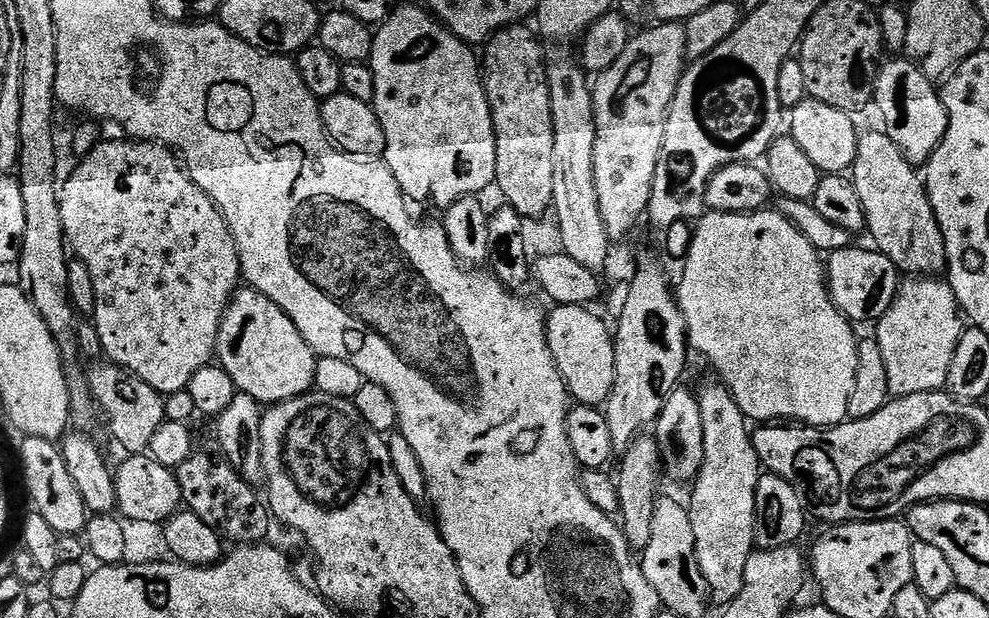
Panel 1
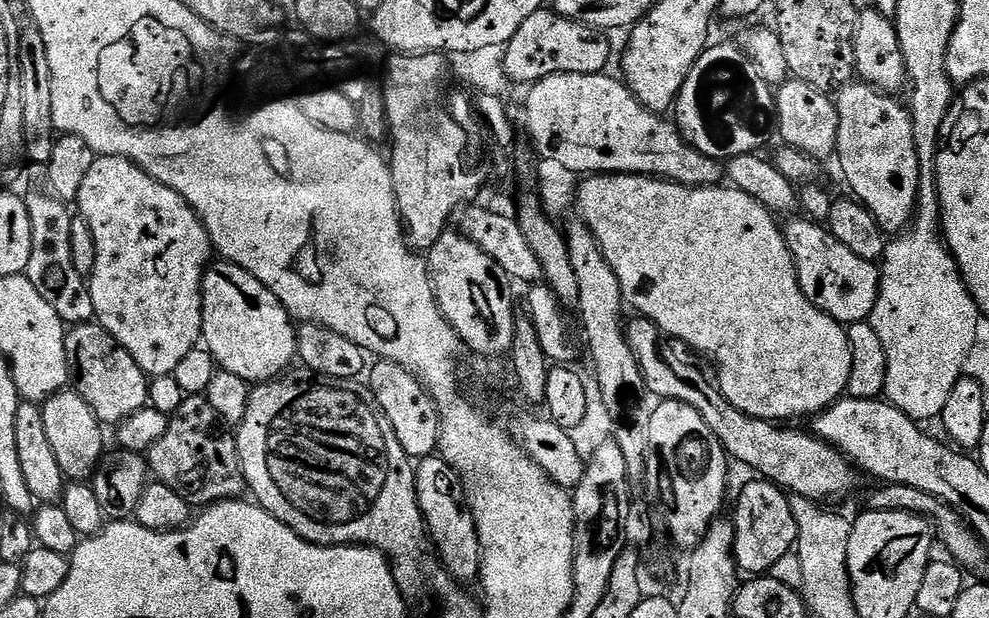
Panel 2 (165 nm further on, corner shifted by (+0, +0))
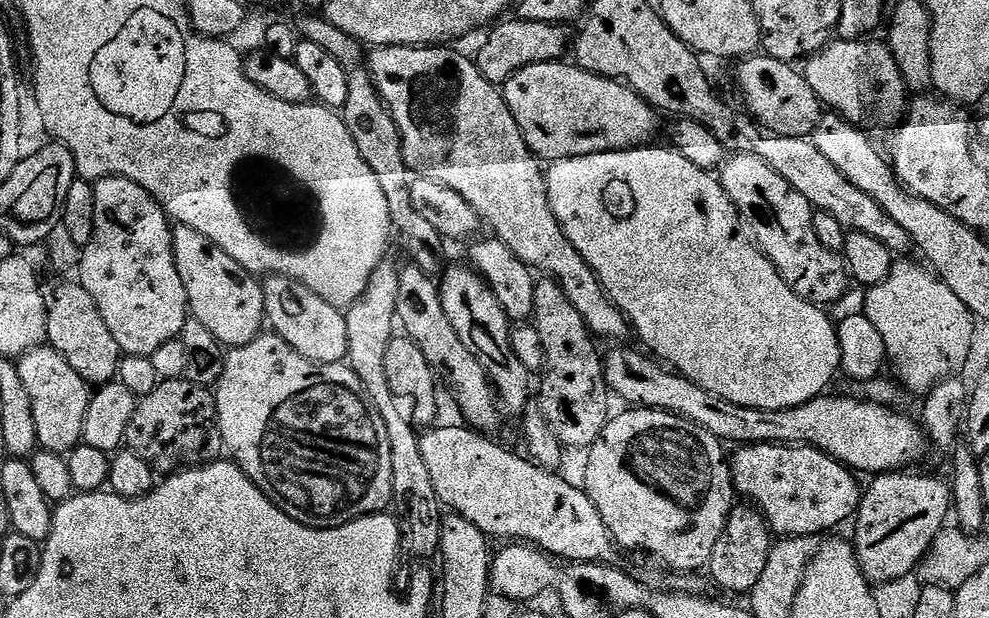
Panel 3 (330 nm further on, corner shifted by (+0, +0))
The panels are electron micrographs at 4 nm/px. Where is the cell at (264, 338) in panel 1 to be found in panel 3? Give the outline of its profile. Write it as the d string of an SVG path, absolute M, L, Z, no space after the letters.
M185 224L173 231L172 245L178 274L188 291L191 319L202 322L228 350L246 346L265 331L264 285L253 273L234 262L226 250L214 246L210 238L198 234L198 230L190 230Z

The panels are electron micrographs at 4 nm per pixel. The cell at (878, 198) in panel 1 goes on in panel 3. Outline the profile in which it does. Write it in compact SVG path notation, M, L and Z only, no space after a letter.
M836 38L816 55L807 57L802 71L821 105L854 125L859 125L863 116L905 115L910 92L887 43L875 44L872 38Z

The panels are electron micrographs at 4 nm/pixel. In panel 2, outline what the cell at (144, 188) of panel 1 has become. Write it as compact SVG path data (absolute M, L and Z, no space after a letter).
M97 156L75 203L80 204L79 215L90 226L94 246L98 246L98 258L87 281L95 319L114 334L148 377L173 375L178 362L197 348L204 334L204 273L213 263L214 249L203 222L182 194L162 186L162 182L150 178L150 174L124 156Z

